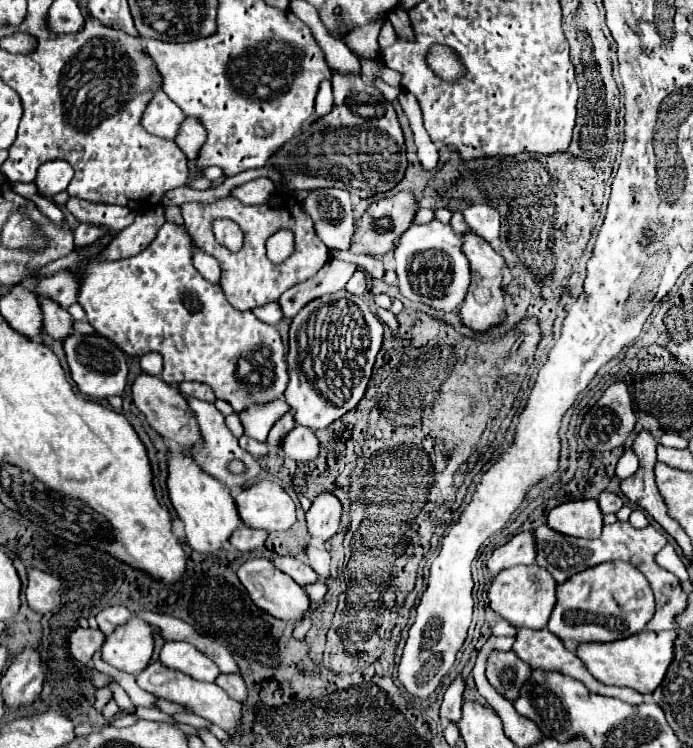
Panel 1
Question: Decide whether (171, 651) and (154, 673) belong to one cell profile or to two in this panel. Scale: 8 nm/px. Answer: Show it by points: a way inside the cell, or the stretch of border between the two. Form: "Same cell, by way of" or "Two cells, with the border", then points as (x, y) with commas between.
Two cells, with the border (159, 660), (165, 666), (173, 670), (180, 670), (186, 675), (192, 676), (195, 680), (216, 683)

